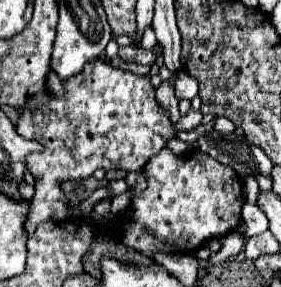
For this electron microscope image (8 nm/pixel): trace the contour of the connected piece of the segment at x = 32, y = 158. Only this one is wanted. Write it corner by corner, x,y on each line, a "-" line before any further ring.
93,60
87,62
85,68
67,80
61,80
55,76
55,72
49,72
47,86
51,88
53,100
37,110
31,112
21,112
17,132
25,138
37,140
43,144
43,152
39,154
29,154
27,156
27,170
35,176
35,196
29,200
29,214
25,222
25,232
31,236
35,228
43,222
61,222
69,216
69,200
61,192
59,182
63,180
73,180
73,178
87,178
91,176
97,168
105,171
124,169
127,172
141,170
151,156
159,152
159,148
165,146
169,138
175,136
175,126
171,124
169,116
157,110
157,100
155,100
155,88
151,84
151,76
135,76
131,72
123,72
113,68
107,62

